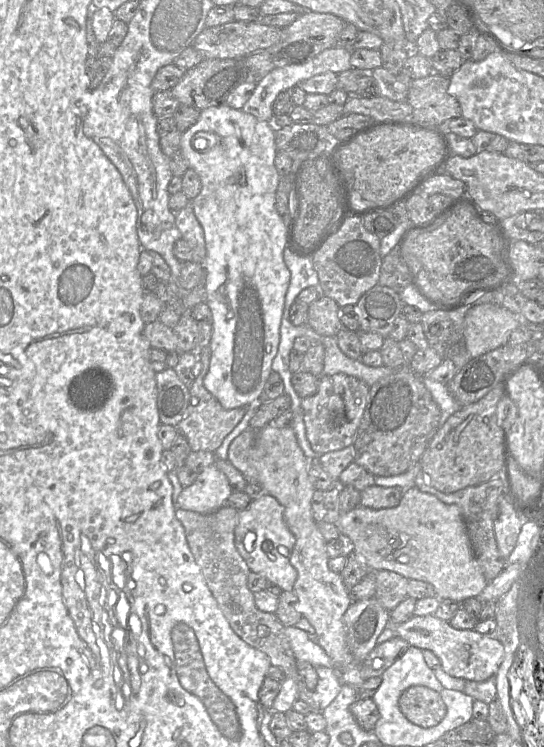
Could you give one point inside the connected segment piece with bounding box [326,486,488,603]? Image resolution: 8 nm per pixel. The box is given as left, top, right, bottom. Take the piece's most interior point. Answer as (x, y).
(422, 538)

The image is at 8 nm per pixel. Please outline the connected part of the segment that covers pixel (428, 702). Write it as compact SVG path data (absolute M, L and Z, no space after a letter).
M423 685L405 689L399 698L398 706L409 722L426 729L438 725L447 712L440 693Z

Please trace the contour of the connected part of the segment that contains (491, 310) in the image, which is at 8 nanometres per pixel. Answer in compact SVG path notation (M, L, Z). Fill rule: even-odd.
M482 304L471 308L464 319L464 337L470 359L507 344L510 333L522 325L522 319L504 306Z

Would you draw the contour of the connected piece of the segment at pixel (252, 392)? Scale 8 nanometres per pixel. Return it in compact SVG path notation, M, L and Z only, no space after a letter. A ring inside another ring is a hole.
M224 104L200 112L198 121L182 133L180 151L189 168L198 174L202 185L200 193L191 200L191 206L204 230L206 304L212 313L211 358L203 384L223 408L247 407L259 401L273 371L272 362L278 351L281 319L290 282L290 271L283 258L287 246L286 227L275 207L280 179L275 167L275 132L269 122ZM199 132L217 134L219 141L209 150L196 150L194 141L204 139L196 137Z

